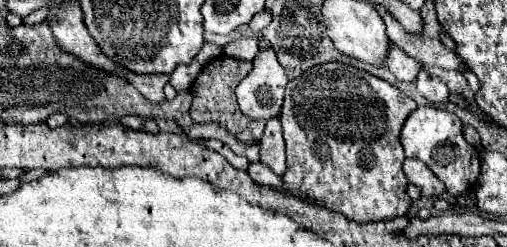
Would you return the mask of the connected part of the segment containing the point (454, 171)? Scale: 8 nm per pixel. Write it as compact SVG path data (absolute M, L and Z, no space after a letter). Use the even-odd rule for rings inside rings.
M429 105L417 107L401 129L401 145L405 155L423 161L445 183L447 193L453 197L465 193L479 175L479 151L465 141L463 123L455 113Z

